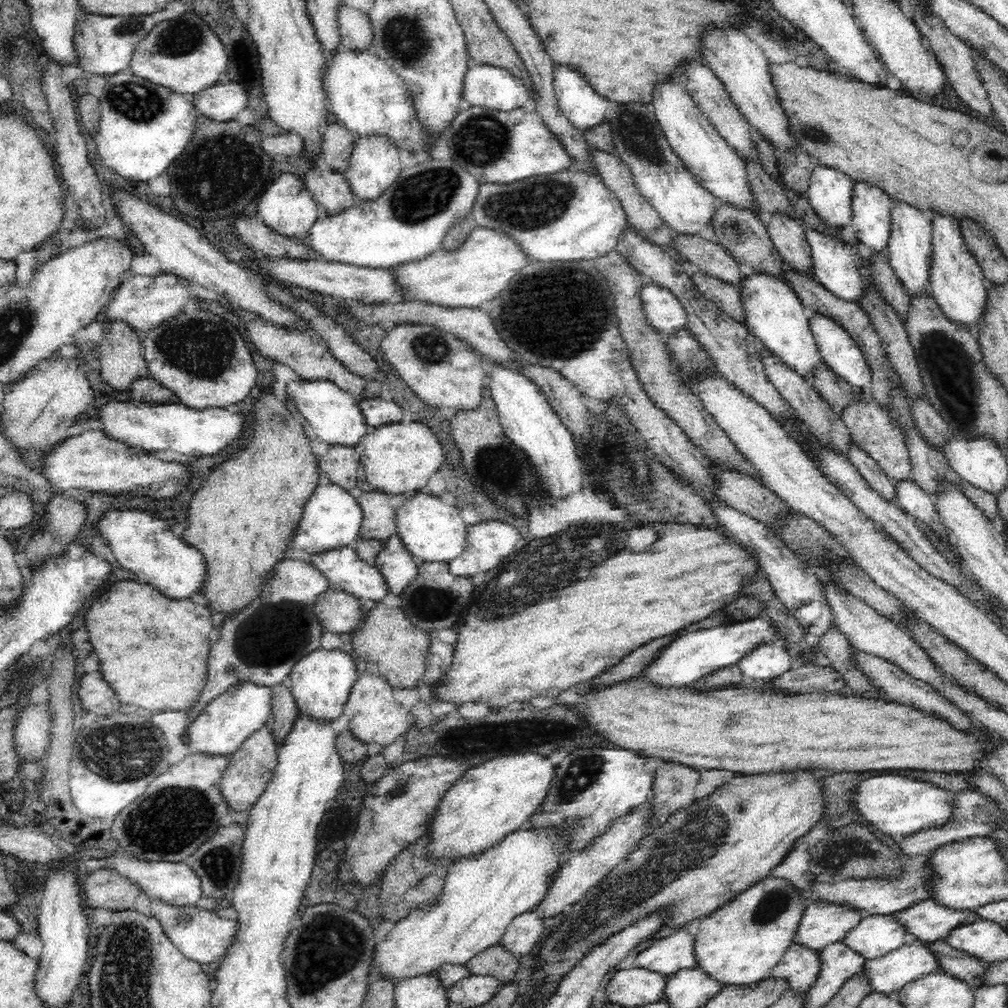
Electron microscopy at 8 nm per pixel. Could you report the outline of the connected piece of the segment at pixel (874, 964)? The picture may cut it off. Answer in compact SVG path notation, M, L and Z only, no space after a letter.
M915 936L909 937L904 945L892 950L892 952L886 952L886 954L870 960L866 959L863 966L871 984L871 992L881 992L882 994L894 994L908 982L918 980L920 976L930 974L938 968L939 960L937 952L933 950L932 943L918 940Z

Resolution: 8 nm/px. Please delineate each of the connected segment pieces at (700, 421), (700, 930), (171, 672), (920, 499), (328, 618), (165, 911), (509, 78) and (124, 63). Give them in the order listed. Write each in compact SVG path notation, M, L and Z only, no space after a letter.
M616 248L606 252L604 256L598 256L592 260L595 268L609 283L613 295L615 314L618 319L618 328L626 347L630 352L630 360L634 365L645 391L658 406L658 409L666 411L666 415L676 422L687 437L697 446L703 449L703 453L721 466L733 466L736 470L747 472L750 476L758 478L758 472L754 466L744 459L744 456L736 450L730 438L715 424L713 417L704 410L700 399L694 389L681 379L680 367L671 358L665 337L647 321L641 292L646 286L642 274L622 256Z
M766 876L758 884L739 893L710 915L700 919L695 928L697 966L726 984L754 984L782 960L793 943L802 915L809 902L800 888L785 878Z
M130 580L116 582L90 606L86 616L86 630L90 636L88 642L98 654L100 668L99 671L85 673L78 682L77 695L83 710L106 715L118 712L122 702L146 708L154 715L158 711L189 711L201 697L202 689L208 682L212 644L210 632L214 630L210 610L208 605L200 605L190 599L170 600L151 584Z
M896 480L896 499L897 505L905 513L912 515L919 523L931 526L936 534L947 540L938 513L936 513L933 495L922 490L913 480Z
M331 586L318 595L313 609L323 630L334 634L353 632L364 620L358 597Z
M151 900L150 912L150 916L160 921L164 933L178 950L187 959L200 963L203 967L217 965L236 936L236 919L219 917L214 910L203 910L196 905L181 907L166 901Z
M477 63L471 64L464 79L463 101L504 111L531 105L523 80L498 65Z
M80 7L72 36L74 55L78 57L75 65L83 74L96 74L96 76L110 76L126 70L138 43L154 28L154 24L156 20L152 15L104 16L82 12Z

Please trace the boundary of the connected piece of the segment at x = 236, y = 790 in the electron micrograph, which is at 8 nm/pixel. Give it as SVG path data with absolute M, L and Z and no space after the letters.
M268 716L266 724L260 726L256 732L252 732L240 748L229 756L230 762L227 770L224 771L221 780L220 791L226 799L232 811L241 812L249 810L250 806L258 800L258 796L264 793L268 782L272 779L273 772L278 764L277 740L274 738L271 722L273 716Z

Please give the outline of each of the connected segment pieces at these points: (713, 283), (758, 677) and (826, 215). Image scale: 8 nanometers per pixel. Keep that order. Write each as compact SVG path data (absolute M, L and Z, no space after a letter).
M696 269L689 272L695 288L707 300L716 304L720 311L730 315L734 320L745 322L746 315L741 294L734 285L718 280L710 276L710 274L702 273Z
M780 643L758 645L746 656L743 656L737 665L741 668L746 682L767 683L790 670L792 658L787 647Z
M816 164L812 171L807 195L809 203L834 228L842 228L852 220L851 202L854 180L843 172Z

